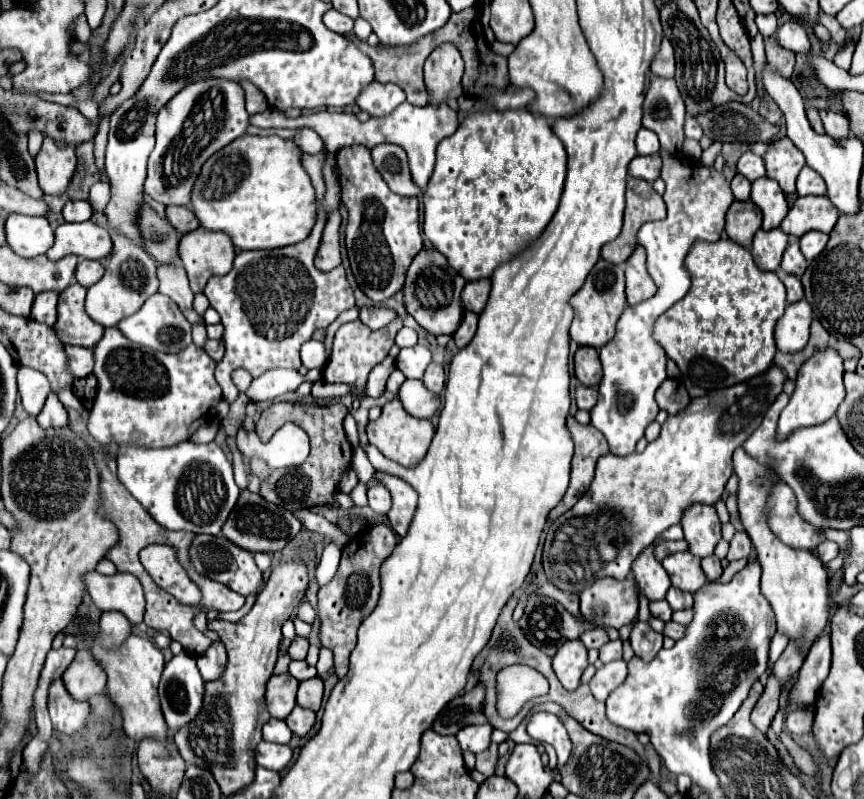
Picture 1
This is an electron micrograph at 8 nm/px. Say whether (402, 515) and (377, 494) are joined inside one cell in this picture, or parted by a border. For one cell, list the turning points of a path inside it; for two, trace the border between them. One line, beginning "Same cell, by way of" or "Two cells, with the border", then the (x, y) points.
Two cells, with the border (378, 483), (384, 484), (386, 486), (386, 489), (388, 489), (388, 491), (390, 492), (392, 498), (392, 506), (391, 509), (388, 511), (387, 516)

